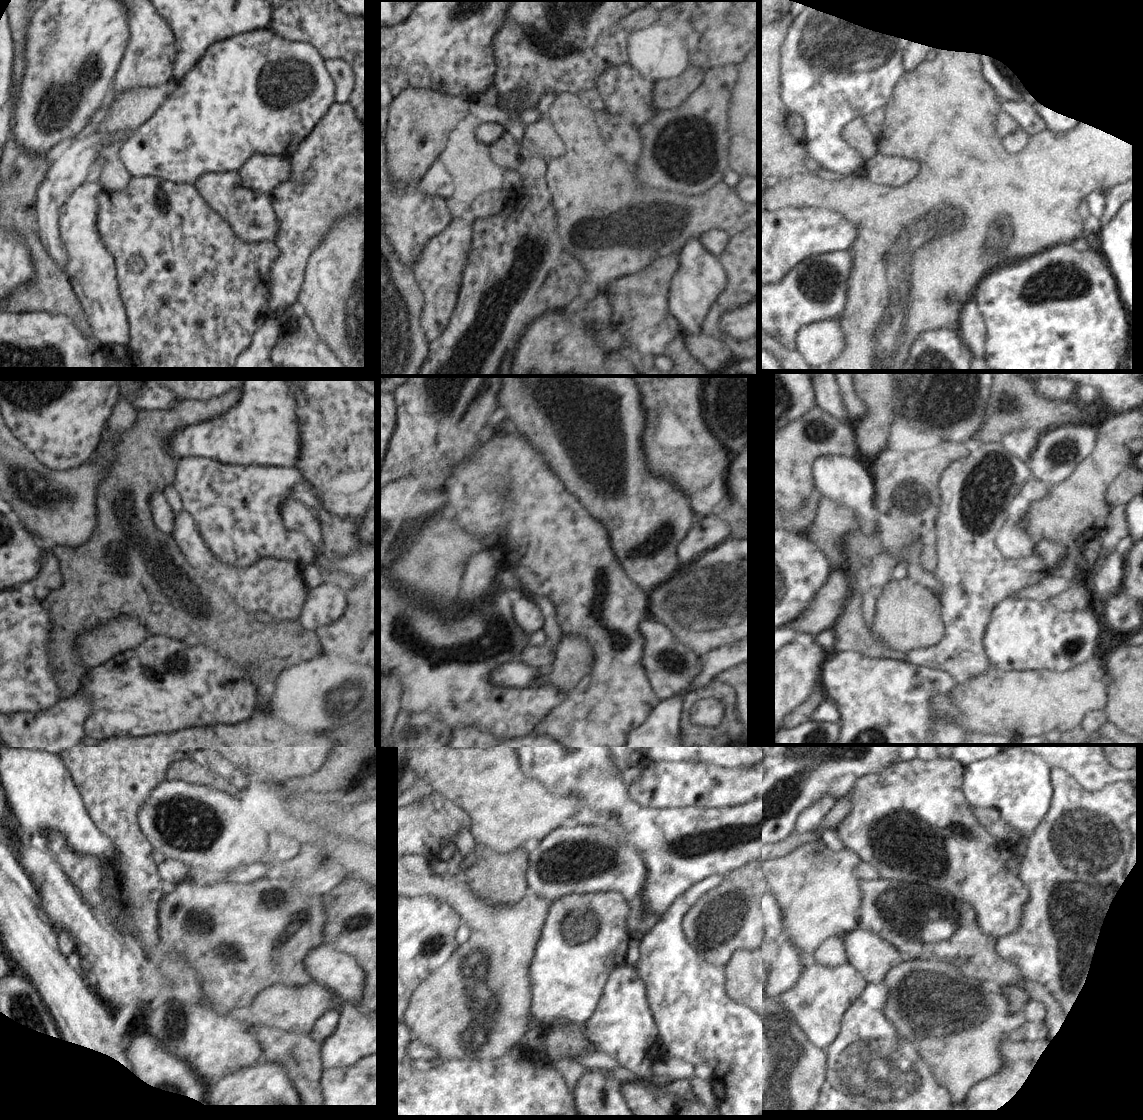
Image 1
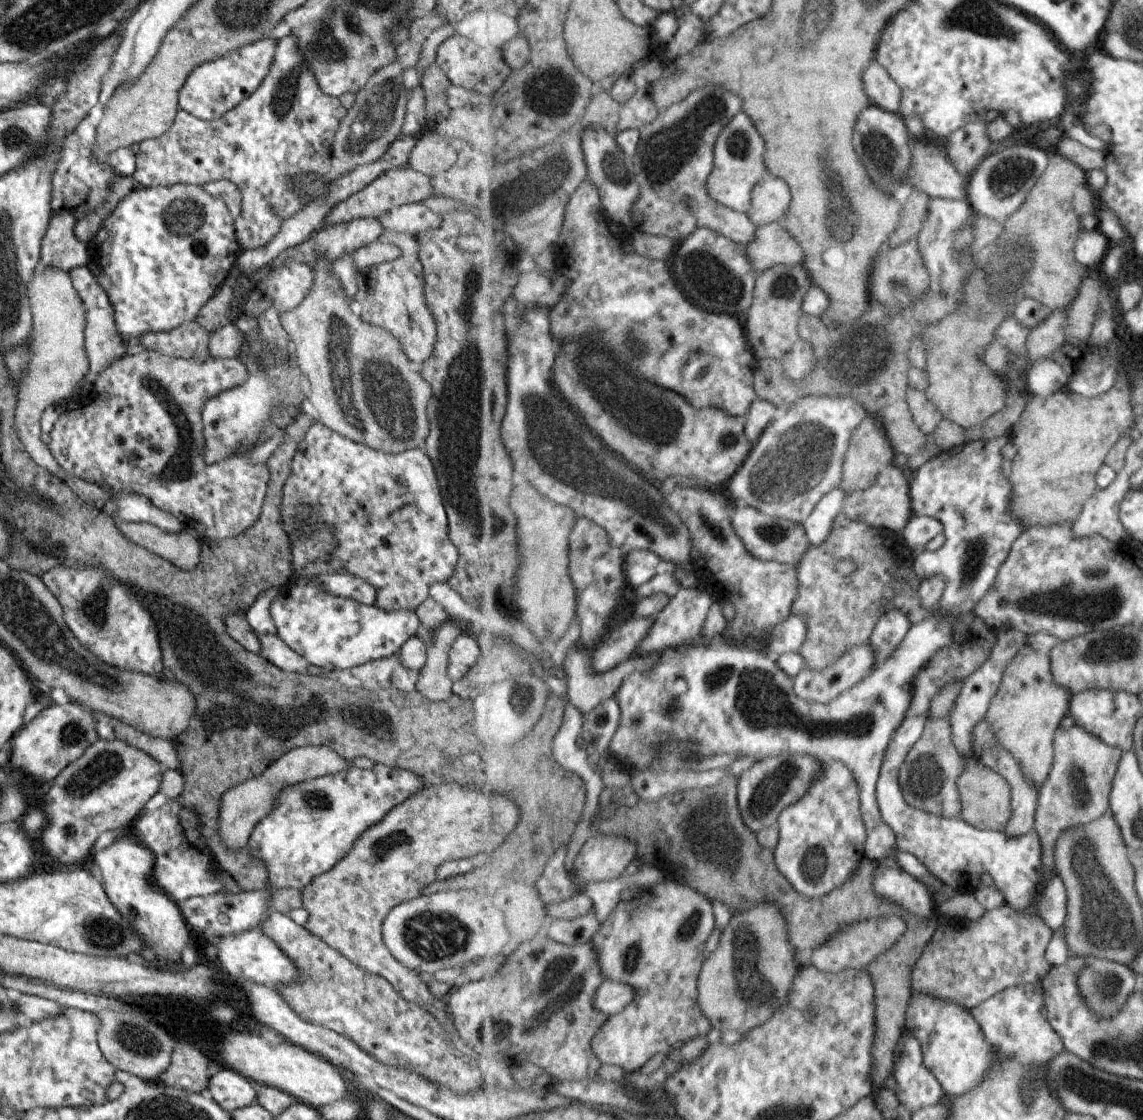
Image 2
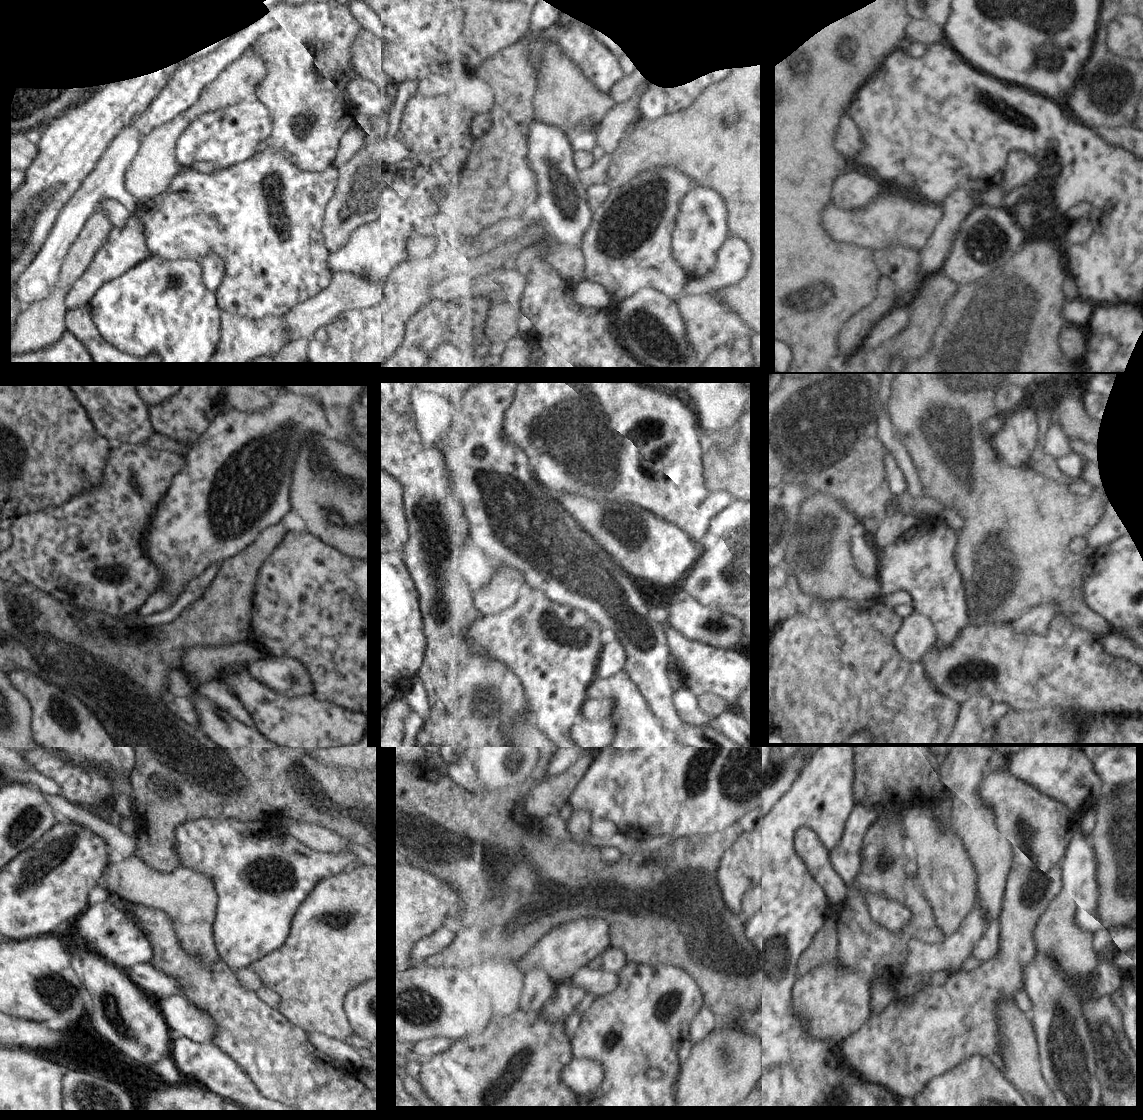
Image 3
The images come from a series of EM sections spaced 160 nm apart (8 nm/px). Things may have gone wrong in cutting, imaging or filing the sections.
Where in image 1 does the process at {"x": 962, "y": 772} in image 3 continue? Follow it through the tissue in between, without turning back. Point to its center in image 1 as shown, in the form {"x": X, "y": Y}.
{"x": 820, "y": 898}

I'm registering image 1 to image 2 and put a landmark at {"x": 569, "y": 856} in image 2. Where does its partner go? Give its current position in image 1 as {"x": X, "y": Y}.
{"x": 329, "y": 815}

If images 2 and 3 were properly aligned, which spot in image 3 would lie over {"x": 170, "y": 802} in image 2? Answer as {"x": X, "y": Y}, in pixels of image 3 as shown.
{"x": 141, "y": 871}

